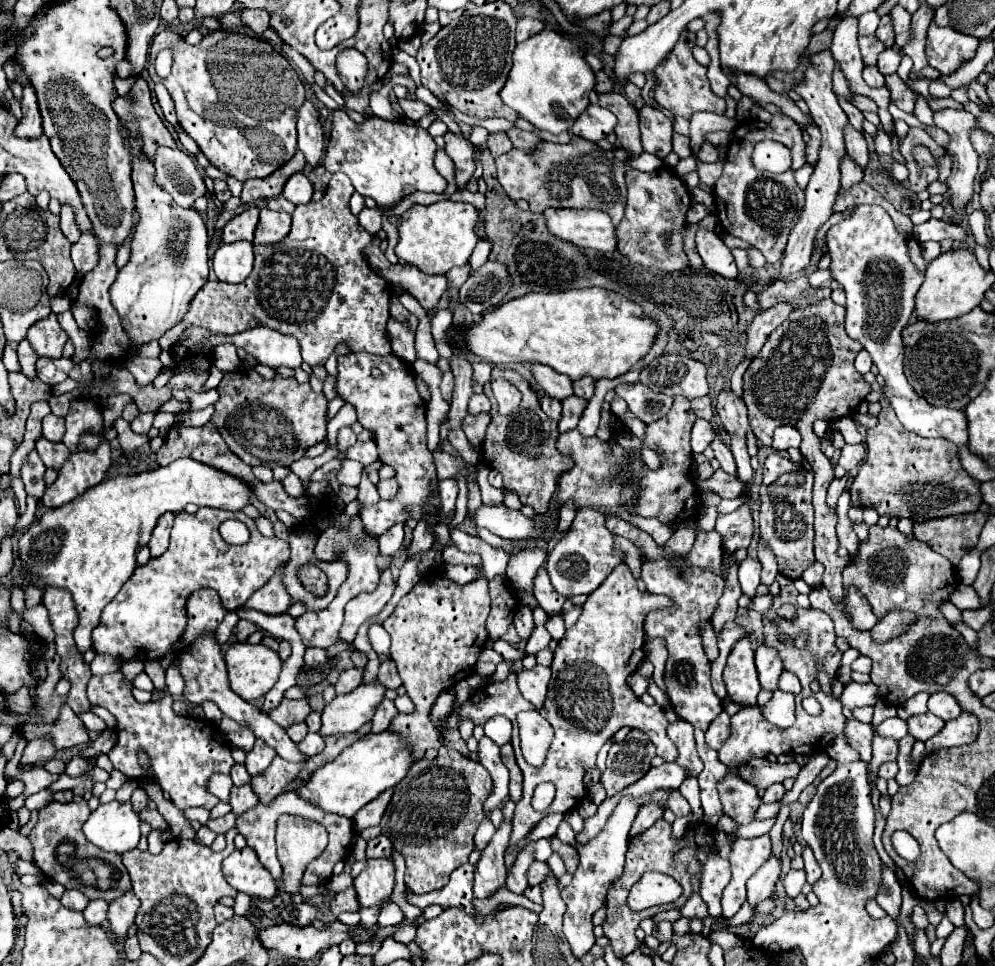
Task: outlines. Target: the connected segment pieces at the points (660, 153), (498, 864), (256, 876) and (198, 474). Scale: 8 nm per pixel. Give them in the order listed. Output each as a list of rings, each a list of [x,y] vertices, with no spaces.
[[[645,104],[639,110],[639,128],[641,128],[643,150],[665,160],[665,156],[673,150],[671,146],[673,122],[661,110]]]
[[[503,820],[501,826],[495,830],[493,838],[489,840],[487,848],[481,852],[481,858],[475,866],[475,884],[473,884],[475,898],[487,898],[505,884],[507,868],[503,856],[509,846],[509,836],[511,836],[511,822]]]
[[[249,846],[243,850],[233,850],[223,860],[223,874],[237,892],[253,898],[271,900],[277,894],[277,882]]]
[[[175,460],[169,466],[159,466],[153,470],[145,470],[133,476],[117,476],[105,480],[89,490],[85,490],[75,500],[65,506],[47,510],[37,522],[29,526],[29,530],[19,540],[19,560],[25,570],[25,578],[37,578],[43,584],[53,584],[67,588],[73,594],[75,608],[79,612],[79,626],[75,628],[75,644],[79,652],[87,652],[91,648],[91,632],[101,620],[103,608],[117,596],[121,586],[129,580],[133,570],[137,568],[135,556],[143,544],[149,542],[157,520],[165,512],[179,514],[187,504],[209,506],[219,510],[241,510],[249,504],[251,492],[247,484],[241,480],[233,480],[233,476],[225,476],[225,472],[217,472],[213,468],[205,468],[205,464],[197,464],[195,460]]]

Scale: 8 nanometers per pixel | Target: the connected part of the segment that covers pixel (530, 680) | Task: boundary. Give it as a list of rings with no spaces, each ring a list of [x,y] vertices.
[[[535,666],[533,670],[523,670],[517,674],[517,684],[525,700],[529,700],[533,706],[541,708],[547,694],[547,684],[551,678],[551,670],[547,666]]]

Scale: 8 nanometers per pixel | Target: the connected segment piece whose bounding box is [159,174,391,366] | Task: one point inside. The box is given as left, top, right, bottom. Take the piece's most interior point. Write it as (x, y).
(315, 285)

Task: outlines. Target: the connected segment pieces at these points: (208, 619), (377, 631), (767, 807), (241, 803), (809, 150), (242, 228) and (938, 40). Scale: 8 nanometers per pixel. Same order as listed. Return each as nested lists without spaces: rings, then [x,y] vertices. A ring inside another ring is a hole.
[[[201,588],[189,594],[185,604],[187,626],[179,638],[179,648],[189,646],[201,632],[213,632],[217,624],[221,624],[227,610],[221,606],[217,592],[211,588]]]
[[[373,624],[369,628],[369,640],[371,640],[371,646],[377,654],[389,656],[389,634],[385,632],[385,628],[381,624]]]
[[[775,802],[775,804],[761,804],[761,808],[757,808],[757,820],[765,820],[765,818],[773,818],[777,812],[779,812],[781,804]]]
[[[243,784],[243,786],[233,786],[233,788],[231,788],[229,804],[231,804],[235,816],[241,816],[241,814],[247,812],[249,808],[253,808],[257,802],[259,802],[259,798],[257,798],[257,794],[253,792],[251,784]]]
[[[813,126],[813,132],[809,132],[807,128],[807,134],[811,136],[811,140],[805,144],[805,160],[807,164],[815,166],[817,160],[819,160],[819,148],[821,148],[821,132],[817,126]]]
[[[255,206],[243,210],[235,218],[231,218],[223,228],[223,242],[237,242],[247,240],[253,242],[253,232],[259,220],[259,210]]]
[[[935,22],[927,28],[927,62],[941,76],[949,76],[975,56],[979,40],[953,28],[941,28]]]

